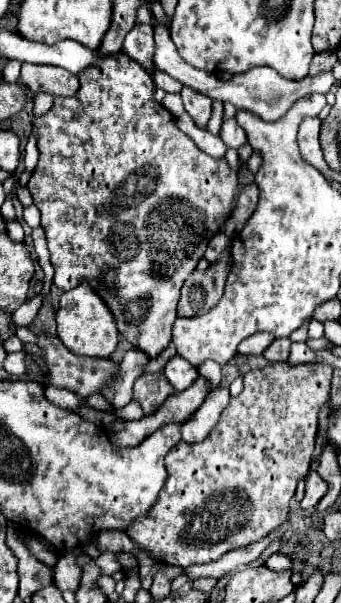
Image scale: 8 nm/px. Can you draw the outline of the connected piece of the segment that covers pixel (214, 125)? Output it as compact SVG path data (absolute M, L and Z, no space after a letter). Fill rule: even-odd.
M214 102L214 104L212 104L212 118L210 118L210 122L208 122L208 130L210 130L212 134L220 134L222 110L224 110L224 106L222 106L220 102Z

